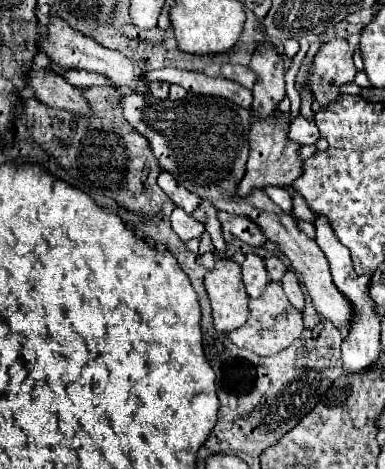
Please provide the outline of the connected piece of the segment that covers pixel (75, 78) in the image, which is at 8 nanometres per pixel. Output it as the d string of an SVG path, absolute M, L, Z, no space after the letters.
M66 71L64 79L70 81L70 85L74 87L90 87L90 85L106 85L110 83L110 79L104 79L102 75L96 73L82 73L82 71Z

